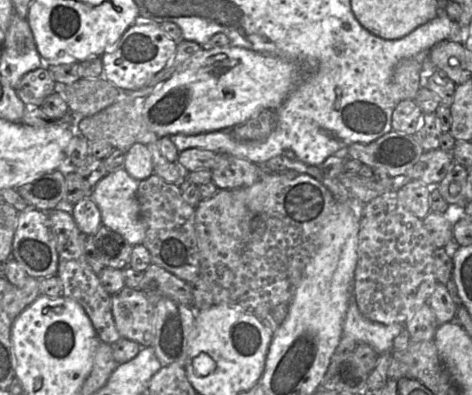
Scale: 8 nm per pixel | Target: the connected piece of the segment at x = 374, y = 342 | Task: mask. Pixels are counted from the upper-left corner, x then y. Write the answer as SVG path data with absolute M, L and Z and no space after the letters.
M352 295L343 322L342 336L352 338L357 343L366 343L380 355L392 351L393 339L403 328L404 324L384 325L366 319Z

